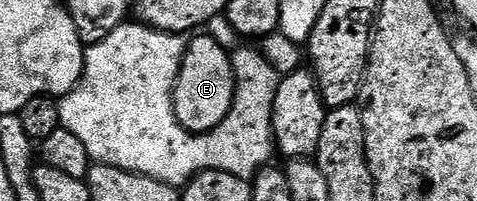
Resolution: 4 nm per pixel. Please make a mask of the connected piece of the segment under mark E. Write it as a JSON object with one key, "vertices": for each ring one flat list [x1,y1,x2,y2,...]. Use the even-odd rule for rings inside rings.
{"vertices":[[195,34,188,39,179,77,175,79,175,113,177,122,185,131,196,134,208,132,229,114,235,86,235,69,231,65,231,58,232,53,211,36]]}

